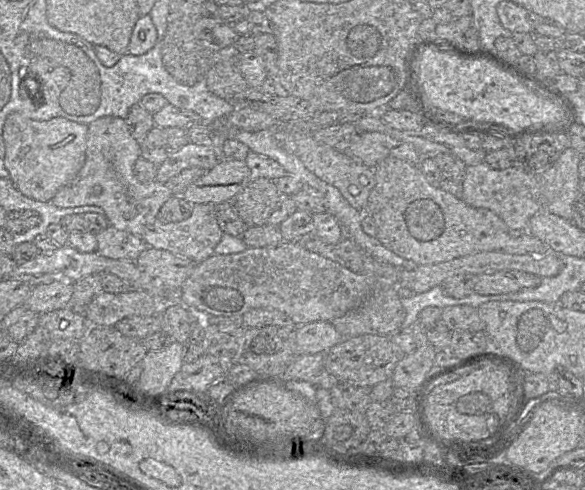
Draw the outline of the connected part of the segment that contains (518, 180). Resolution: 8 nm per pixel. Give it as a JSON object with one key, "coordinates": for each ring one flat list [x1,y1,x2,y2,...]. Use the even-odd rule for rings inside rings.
{"coordinates":[[485,162,467,166,461,183,463,201,472,207,493,211,510,229,517,232,527,232,529,220,543,209,540,177,524,172,516,166,503,170,493,169]]}

